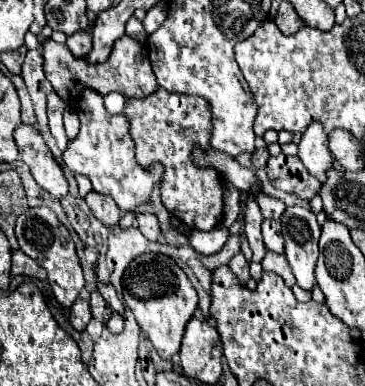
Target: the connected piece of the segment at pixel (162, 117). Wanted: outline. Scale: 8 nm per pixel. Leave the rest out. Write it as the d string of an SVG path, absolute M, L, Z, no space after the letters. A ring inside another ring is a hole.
M157 89L149 97L127 97L123 115L129 121L131 139L135 143L135 157L143 169L149 169L153 163L163 165L161 177L161 201L167 211L185 223L189 229L211 231L223 219L223 185L225 179L213 167L197 165L191 155L199 147L209 151L211 139L211 105L203 97L169 93Z

